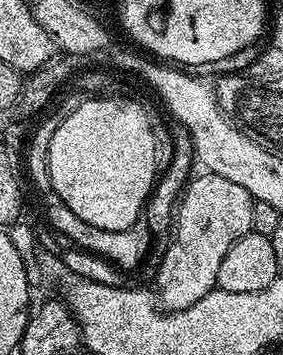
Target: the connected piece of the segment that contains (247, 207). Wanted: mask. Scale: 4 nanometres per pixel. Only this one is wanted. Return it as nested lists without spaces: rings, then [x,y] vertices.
[[[200,173],[186,184],[183,204],[179,207],[179,221],[174,224],[171,242],[166,246],[163,260],[159,263],[159,276],[155,283],[159,286],[157,299],[167,311],[184,311],[201,297],[205,297],[217,287],[217,269],[221,269],[221,261],[225,253],[229,253],[229,245],[241,237],[245,237],[251,230],[253,221],[253,200],[249,192],[237,185],[210,173]]]

